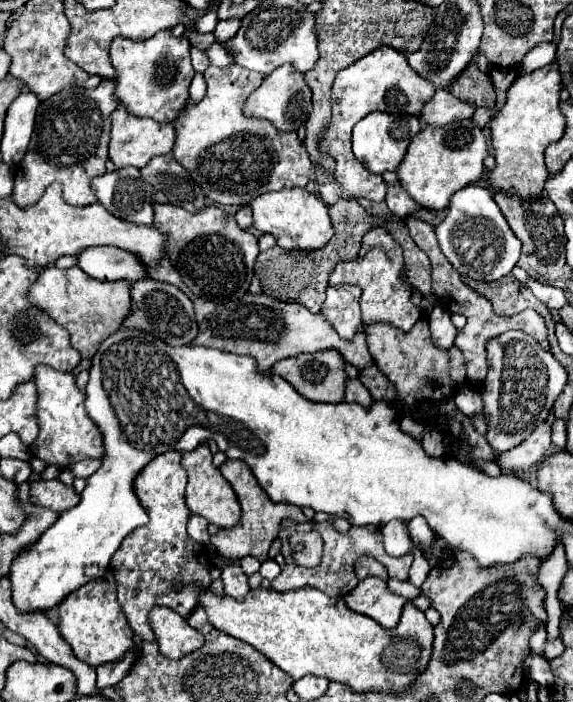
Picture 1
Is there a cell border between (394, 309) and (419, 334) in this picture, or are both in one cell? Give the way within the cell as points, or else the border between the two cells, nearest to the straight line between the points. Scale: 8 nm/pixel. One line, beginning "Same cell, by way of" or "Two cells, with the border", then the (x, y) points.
Two cells, with the border (364, 324), (386, 322), (391, 324), (391, 326), (396, 326), (408, 332), (423, 316)

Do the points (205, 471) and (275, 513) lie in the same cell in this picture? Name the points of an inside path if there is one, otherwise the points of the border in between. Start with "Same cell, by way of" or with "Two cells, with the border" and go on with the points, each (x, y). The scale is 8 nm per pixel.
Two cells, with the border (219, 467), (221, 474), (233, 487), (241, 507), (239, 523), (230, 528), (220, 529)

